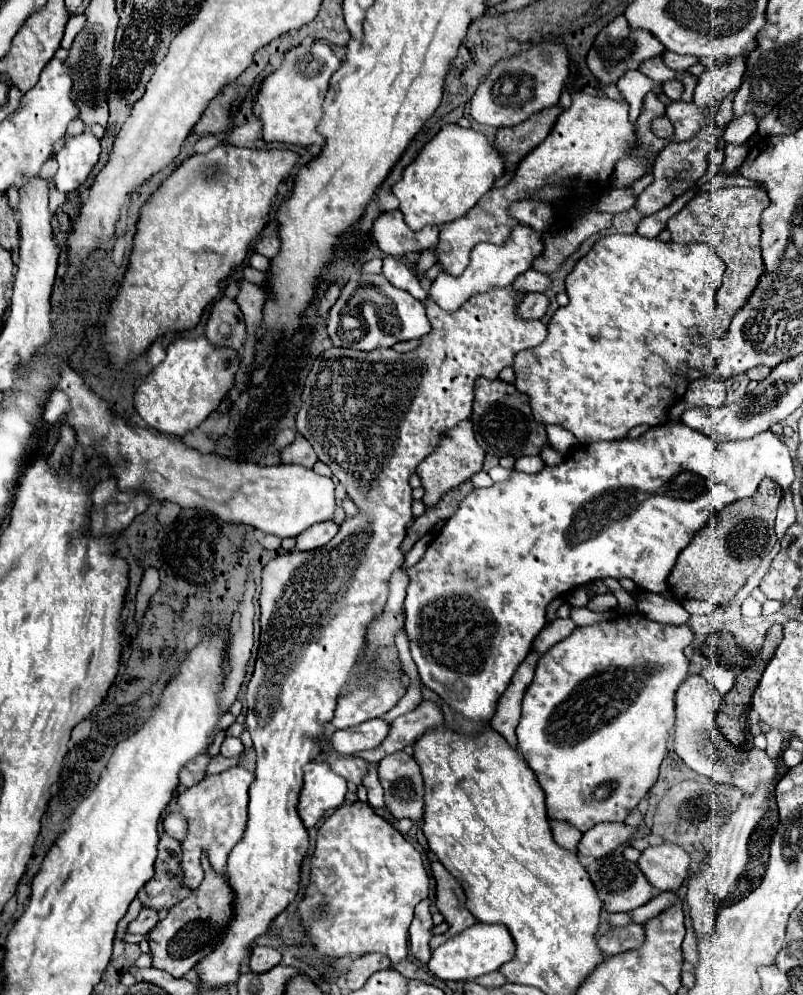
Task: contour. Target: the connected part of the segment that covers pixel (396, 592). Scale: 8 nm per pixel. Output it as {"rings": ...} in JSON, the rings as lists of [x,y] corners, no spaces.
{"rings":[[[395,569],[389,581],[389,597],[387,597],[387,609],[393,613],[403,613],[403,601],[405,601],[405,587],[407,587],[407,577],[405,569]]]}

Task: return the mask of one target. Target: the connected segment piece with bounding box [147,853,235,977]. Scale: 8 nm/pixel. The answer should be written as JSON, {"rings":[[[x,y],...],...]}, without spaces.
{"rings":[[[207,853],[203,855],[201,865],[205,871],[205,879],[201,881],[201,885],[193,889],[187,899],[171,907],[167,917],[161,919],[159,925],[153,927],[147,937],[151,947],[153,967],[163,969],[173,977],[183,977],[189,969],[197,965],[197,961],[207,957],[219,945],[219,941],[227,931],[227,925],[235,917],[235,891],[231,889],[227,875],[217,873],[211,867]]]}

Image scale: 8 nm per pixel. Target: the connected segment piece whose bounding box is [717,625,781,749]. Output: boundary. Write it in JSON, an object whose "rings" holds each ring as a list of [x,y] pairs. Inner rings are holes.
{"rings":[[[773,625],[765,637],[765,643],[763,643],[763,649],[759,651],[759,655],[755,657],[753,665],[745,667],[739,675],[737,675],[737,683],[735,687],[725,695],[721,707],[719,707],[719,713],[717,713],[717,725],[719,725],[719,731],[723,733],[723,737],[729,737],[729,743],[733,741],[735,747],[743,749],[743,747],[751,747],[751,735],[749,735],[749,727],[747,727],[747,713],[751,709],[751,695],[757,687],[757,681],[761,679],[761,673],[765,671],[765,665],[769,663],[769,657],[773,657],[773,649],[777,649],[777,645],[781,643],[781,625]]]}

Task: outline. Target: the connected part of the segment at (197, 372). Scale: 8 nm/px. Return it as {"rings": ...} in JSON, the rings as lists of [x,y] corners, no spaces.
{"rings":[[[207,337],[177,339],[167,347],[167,357],[159,363],[135,393],[135,409],[141,419],[155,431],[183,437],[197,429],[233,387],[241,359],[233,347],[217,347]]]}

